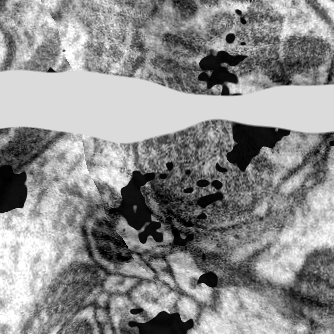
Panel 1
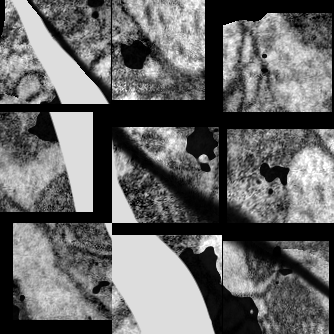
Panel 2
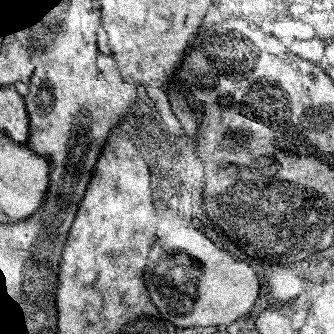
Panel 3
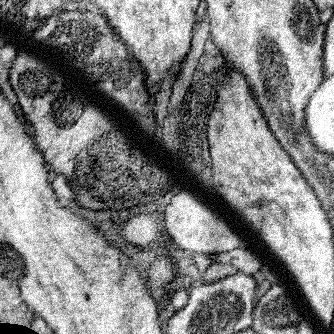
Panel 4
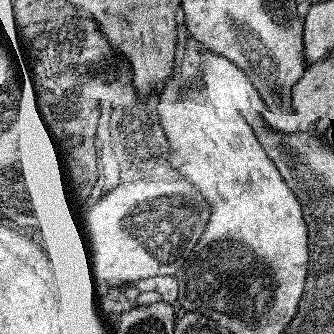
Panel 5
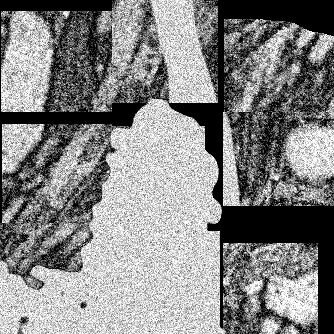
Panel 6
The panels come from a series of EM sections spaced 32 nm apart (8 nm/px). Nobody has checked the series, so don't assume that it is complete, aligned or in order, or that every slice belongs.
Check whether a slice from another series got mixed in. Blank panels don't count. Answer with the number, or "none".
6

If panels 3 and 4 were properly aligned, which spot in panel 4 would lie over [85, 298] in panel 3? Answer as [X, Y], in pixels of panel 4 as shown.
[304, 238]

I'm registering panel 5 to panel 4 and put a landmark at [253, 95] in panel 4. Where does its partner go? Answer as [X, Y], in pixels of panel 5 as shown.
[244, 80]

